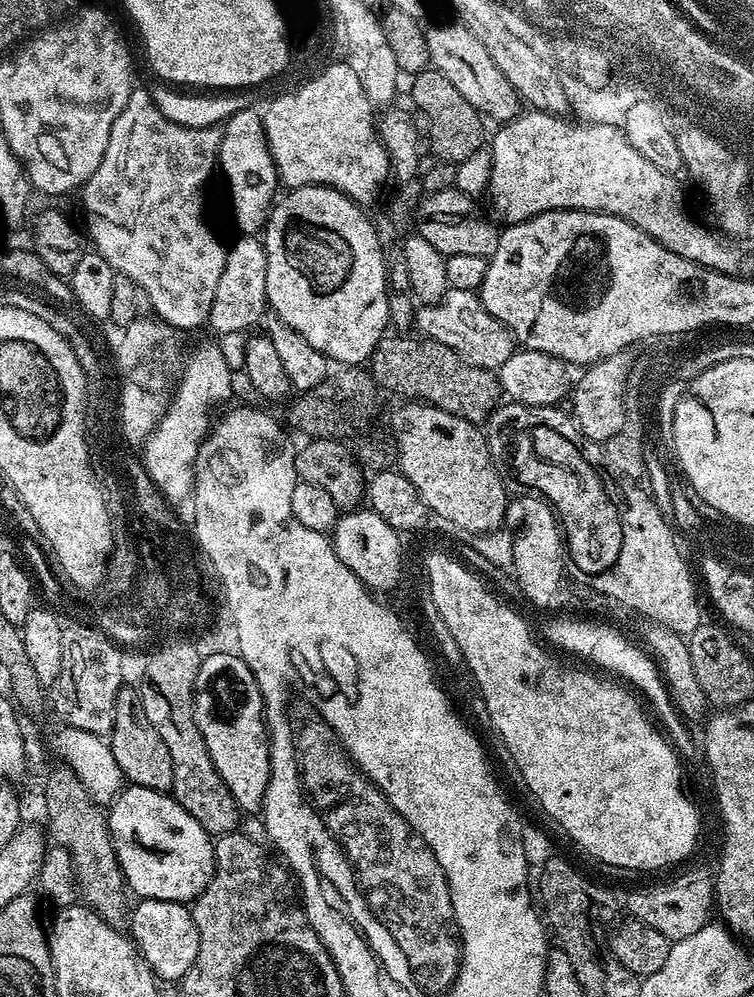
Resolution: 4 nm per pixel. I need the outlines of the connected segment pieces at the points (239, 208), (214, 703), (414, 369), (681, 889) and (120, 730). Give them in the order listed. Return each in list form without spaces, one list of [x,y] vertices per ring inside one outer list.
[[[251,107],[244,108],[224,120],[218,153],[218,172],[224,175],[228,183],[228,196],[232,199],[232,216],[236,219],[237,233],[245,237],[255,237],[263,229],[264,221],[277,199],[278,189],[276,163],[268,149],[264,122],[261,113],[254,111]]]
[[[216,653],[210,654],[208,657],[201,659],[200,662],[200,679],[198,681],[198,706],[193,707],[192,713],[196,719],[196,723],[200,726],[200,733],[202,738],[208,741],[208,753],[214,763],[216,763],[216,769],[218,774],[226,782],[226,786],[232,789],[232,797],[234,802],[240,806],[241,813],[248,814],[248,812],[259,813],[264,807],[264,788],[268,784],[270,778],[270,762],[268,758],[268,741],[266,739],[266,725],[264,723],[264,700],[260,697],[259,692],[256,691],[256,679],[252,672],[244,672],[244,665],[236,664],[236,655]]]
[[[392,334],[396,336],[387,335],[384,337],[381,337],[380,342],[378,346],[375,348],[375,350],[372,352],[368,359],[368,372],[369,375],[373,379],[373,383],[380,387],[382,386],[386,390],[390,390],[400,396],[400,397],[406,400],[413,400],[416,402],[423,402],[426,404],[434,405],[434,407],[442,410],[446,410],[447,413],[454,414],[456,417],[461,417],[464,420],[468,420],[475,424],[482,424],[482,421],[484,421],[492,412],[492,410],[495,408],[498,400],[502,398],[502,393],[500,391],[500,379],[497,376],[497,373],[493,369],[489,368],[482,368],[482,367],[475,367],[473,364],[466,363],[459,355],[457,355],[456,352],[450,350],[448,346],[443,345],[442,343],[438,342],[437,340],[430,340],[427,338],[421,338],[421,337],[414,337],[412,338],[402,338],[398,335],[400,334]]]
[[[688,872],[669,884],[656,884],[653,888],[640,888],[628,896],[628,908],[631,919],[646,922],[658,934],[662,934],[670,942],[690,938],[697,930],[702,930],[714,916],[716,886],[713,873]]]
[[[121,687],[116,699],[114,722],[110,733],[112,753],[120,767],[120,775],[137,788],[171,793],[174,770],[170,762],[170,750],[166,750],[166,742],[162,742],[162,738],[158,738],[158,730],[154,730],[154,726],[150,726],[150,722],[142,710],[139,691],[135,687],[128,687]]]

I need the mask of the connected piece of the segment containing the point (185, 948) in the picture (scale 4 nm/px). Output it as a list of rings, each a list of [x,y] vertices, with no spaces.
[[[141,899],[139,903],[140,905],[136,909],[133,907],[130,912],[130,922],[132,918],[130,939],[132,943],[136,945],[143,960],[147,962],[160,980],[183,981],[185,974],[192,969],[198,958],[198,930],[194,926],[194,918],[189,905],[178,900]]]

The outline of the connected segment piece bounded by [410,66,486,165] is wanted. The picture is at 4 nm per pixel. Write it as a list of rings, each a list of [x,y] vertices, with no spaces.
[[[428,66],[413,75],[410,82],[412,100],[428,123],[428,144],[432,147],[433,157],[437,161],[458,165],[470,157],[470,154],[485,147],[486,132],[484,136],[485,121],[482,119],[482,113],[474,106],[470,106],[470,102],[466,102],[462,94],[458,94],[458,89],[450,83],[450,78]]]

